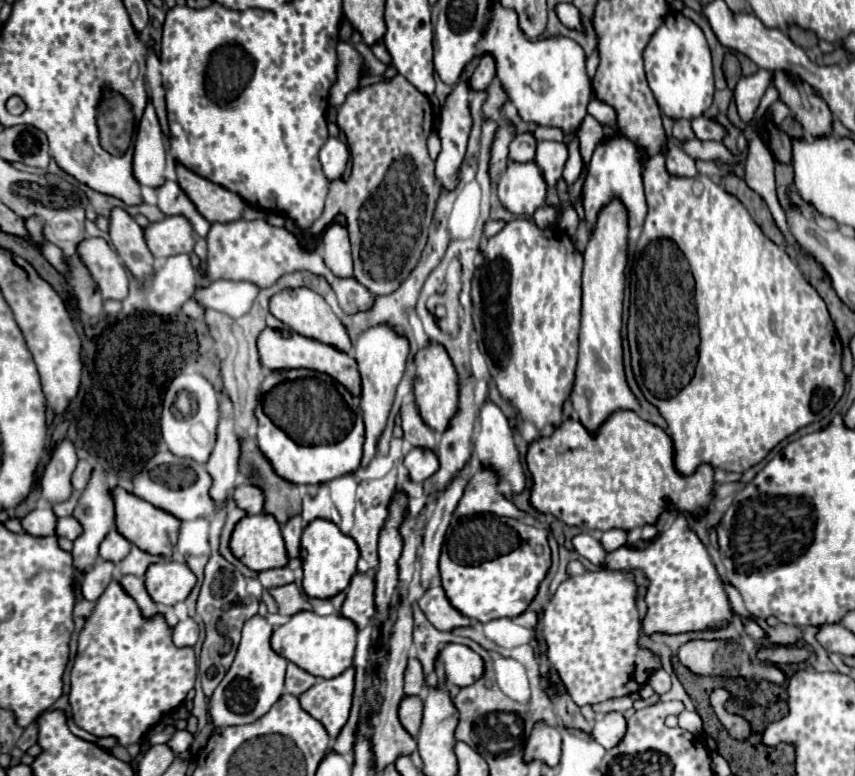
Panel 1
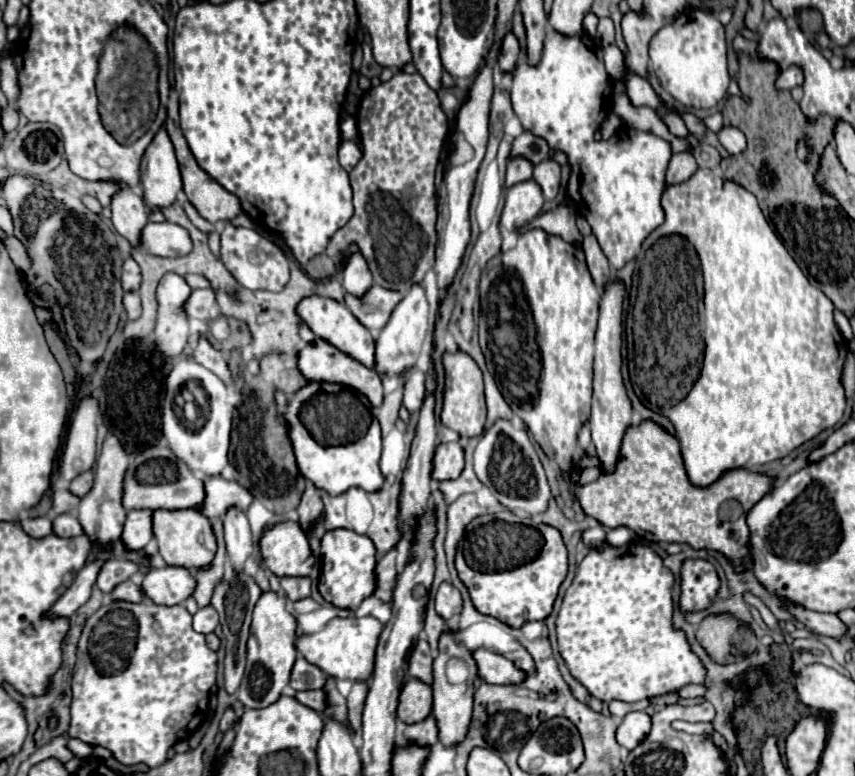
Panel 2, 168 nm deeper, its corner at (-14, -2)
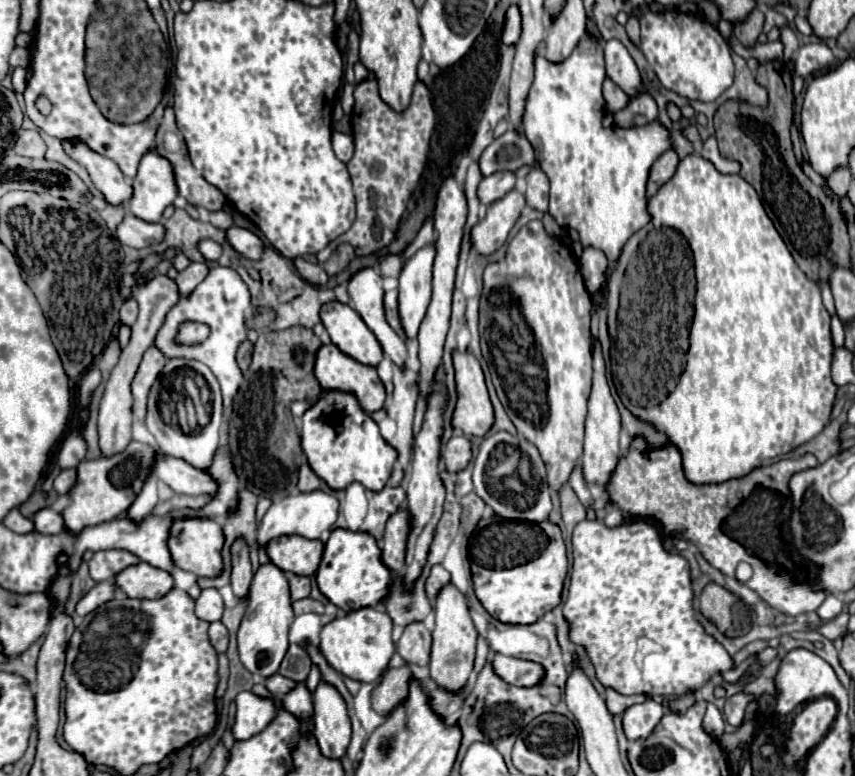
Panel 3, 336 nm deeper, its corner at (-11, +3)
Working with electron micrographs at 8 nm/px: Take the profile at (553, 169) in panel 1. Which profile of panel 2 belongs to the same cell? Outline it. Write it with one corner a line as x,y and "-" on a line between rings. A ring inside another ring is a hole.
544,160
534,166
534,182
542,188
546,200
554,200
560,190
560,166
554,160

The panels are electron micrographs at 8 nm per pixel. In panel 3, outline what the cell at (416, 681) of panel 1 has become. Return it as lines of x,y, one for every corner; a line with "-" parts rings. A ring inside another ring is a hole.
411,623
405,627
397,651
399,655
413,665
425,667
429,663
429,651
431,649
431,633
427,631
425,623

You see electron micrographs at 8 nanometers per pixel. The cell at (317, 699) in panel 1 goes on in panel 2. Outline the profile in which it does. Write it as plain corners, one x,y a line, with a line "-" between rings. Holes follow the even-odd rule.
304,690
304,692
296,692
294,694
294,698
300,702
300,704
304,704
304,706
308,706
308,708
312,708
312,710
324,710
324,700
326,700
326,694
324,694
324,690

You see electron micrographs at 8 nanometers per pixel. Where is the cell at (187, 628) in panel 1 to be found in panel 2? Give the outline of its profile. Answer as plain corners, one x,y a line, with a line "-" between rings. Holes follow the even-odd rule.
204,606
194,614
194,630
196,632
210,634
210,632
214,632
216,626
218,626
218,612
212,606

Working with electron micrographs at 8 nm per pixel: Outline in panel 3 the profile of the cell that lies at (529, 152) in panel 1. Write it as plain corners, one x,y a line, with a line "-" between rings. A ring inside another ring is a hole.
497,171
491,177
485,177
479,185
479,199
483,203
493,203
507,195
515,187
515,173
513,171

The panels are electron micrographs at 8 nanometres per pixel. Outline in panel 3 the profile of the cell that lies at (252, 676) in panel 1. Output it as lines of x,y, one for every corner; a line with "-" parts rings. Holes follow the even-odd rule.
273,563
261,565
253,577
253,583
249,589
249,605
237,633
241,663
253,675
271,677
279,671
279,665
289,647
287,637
289,637
289,627
293,619
295,615
291,609
291,597
289,597
289,585
287,585
285,573
277,569

